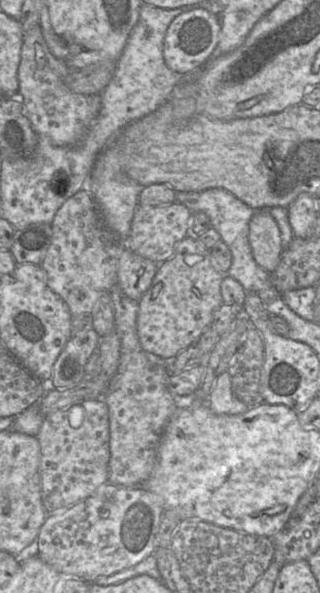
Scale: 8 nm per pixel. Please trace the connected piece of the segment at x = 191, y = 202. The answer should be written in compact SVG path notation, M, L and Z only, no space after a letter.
M210 188L200 192L176 191L176 202L185 205L192 213L205 213L215 229L221 236L232 254L232 263L226 275L238 281L248 292L255 292L266 304L282 298L282 294L274 287L270 273L260 267L252 254L249 243L249 222L255 210L221 188Z

